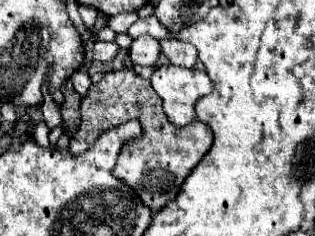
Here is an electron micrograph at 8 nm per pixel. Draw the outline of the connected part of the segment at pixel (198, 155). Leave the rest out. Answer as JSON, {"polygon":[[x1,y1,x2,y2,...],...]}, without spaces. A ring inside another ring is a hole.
{"polygon":[[124,68,118,72,104,74,104,78,98,84,90,86,88,94,82,98,80,126,78,126,78,132,70,138,68,152,72,156,86,152,100,134,128,120,140,122,142,136,128,142,128,146,120,150,118,162,114,166,114,174,116,178,128,182,128,186,132,186,138,198,150,208,150,212,156,214,170,200,178,196,186,176,208,152,208,148,212,146,212,130,200,120,194,120,184,128,172,126,162,110,162,102,158,94,150,86,150,80,140,78,132,68]]}

